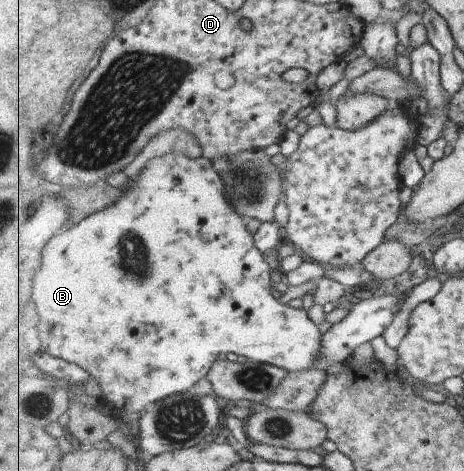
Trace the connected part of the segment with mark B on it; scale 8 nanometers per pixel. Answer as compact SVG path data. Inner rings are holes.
M185 151L157 156L149 162L149 165L138 175L135 180L129 180L129 184L121 197L107 207L92 213L71 227L69 231L59 233L49 243L49 253L45 253L45 265L43 265L43 279L41 273L35 281L35 301L39 305L41 313L41 341L43 352L65 360L80 364L91 379L97 381L102 387L102 396L107 403L111 403L113 411L137 411L144 413L147 407L159 404L160 401L179 396L180 393L191 392L200 379L205 379L213 367L213 363L219 360L223 353L236 353L244 355L247 359L257 362L265 362L288 369L289 373L313 369L314 365L324 356L327 343L324 334L317 328L317 323L311 319L311 315L303 308L291 307L281 303L279 298L273 297L275 280L273 272L276 268L274 257L264 252L256 242L256 237L247 227L248 220L235 207L228 192L230 191L225 178L217 173L213 160L207 156L194 158Z

